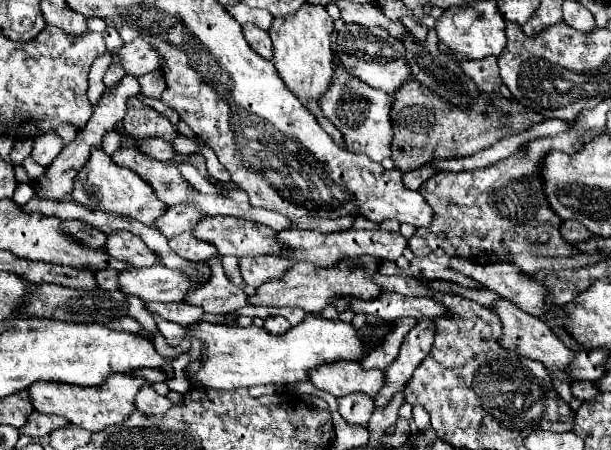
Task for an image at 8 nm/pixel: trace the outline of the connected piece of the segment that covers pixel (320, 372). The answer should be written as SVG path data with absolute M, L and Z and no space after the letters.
M342 361L342 365L322 365L314 369L314 373L310 373L310 383L332 393L334 397L344 397L356 391L376 397L386 385L386 375L382 369L368 371L362 365L350 365L350 361Z

